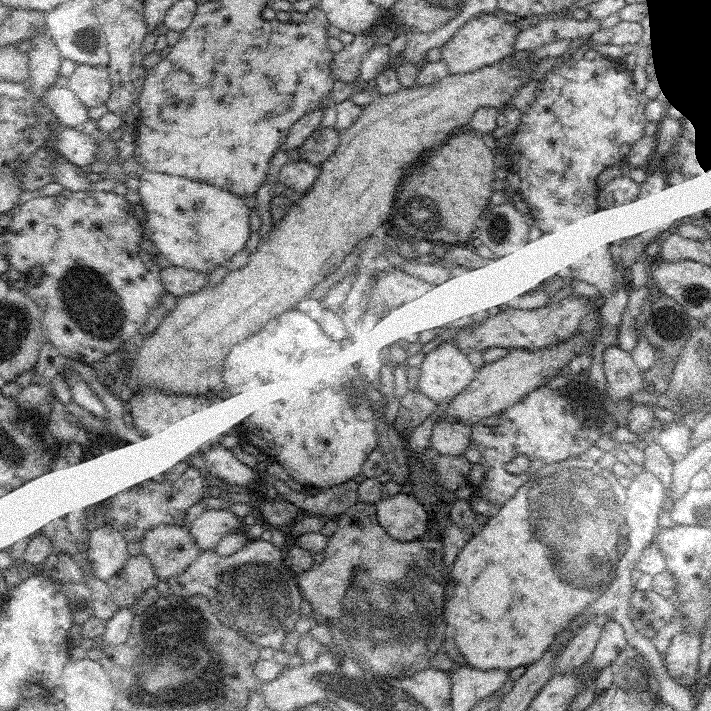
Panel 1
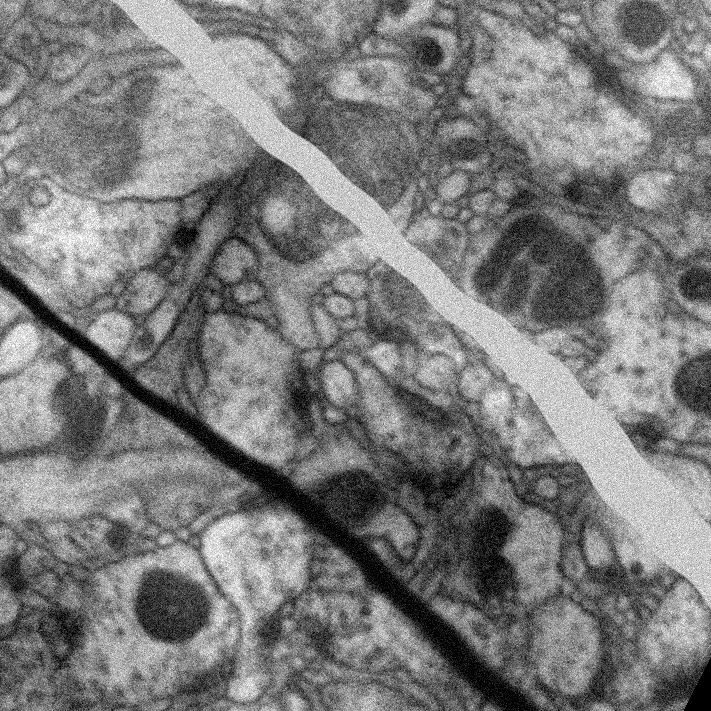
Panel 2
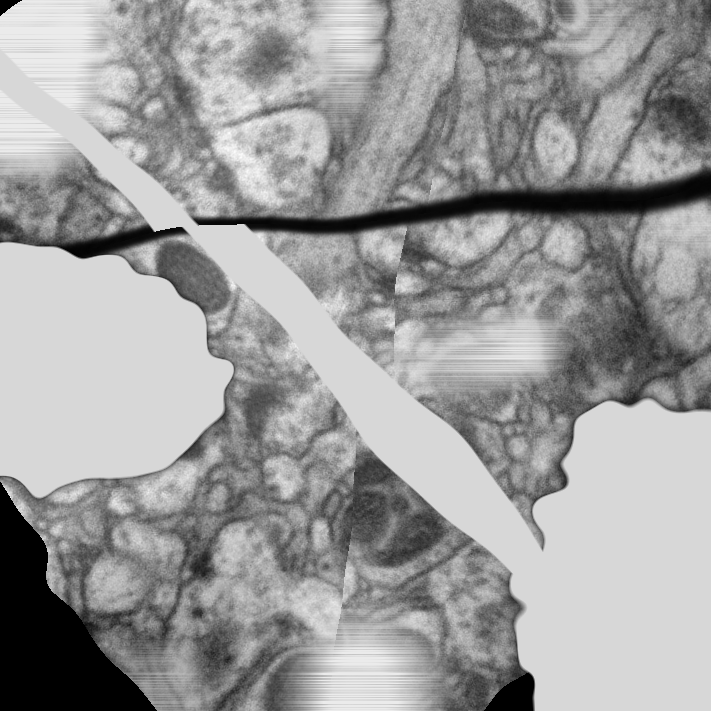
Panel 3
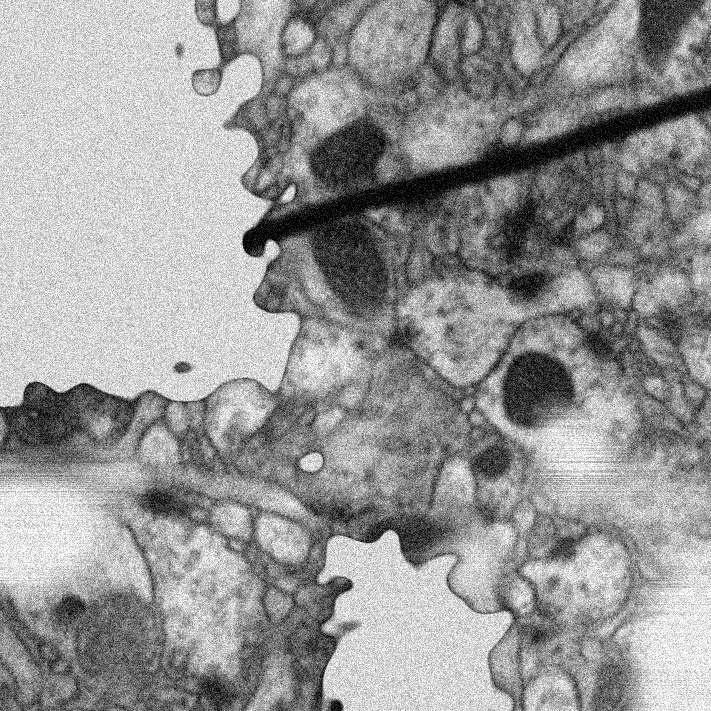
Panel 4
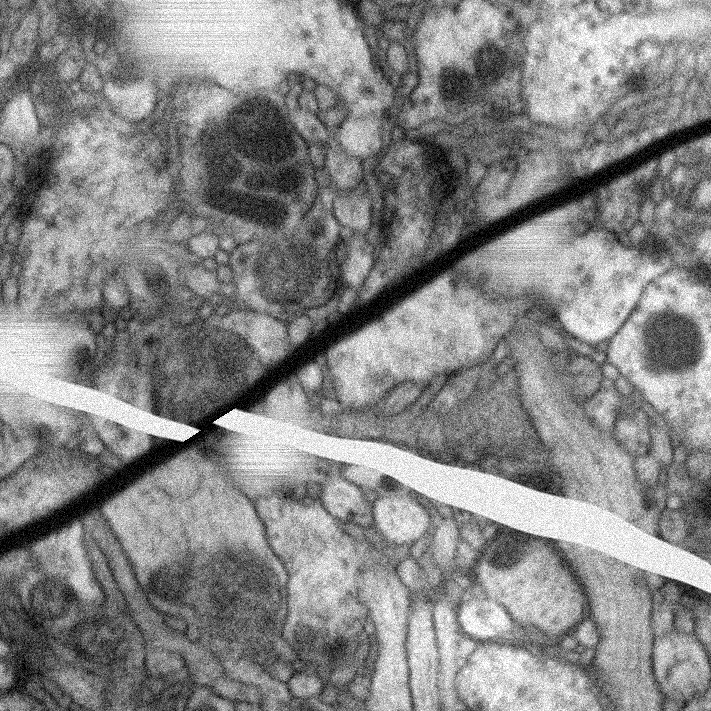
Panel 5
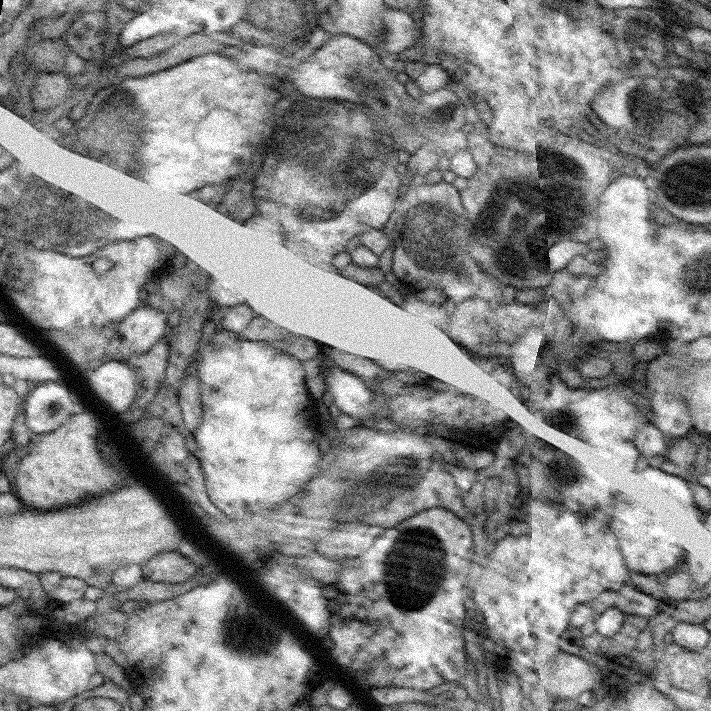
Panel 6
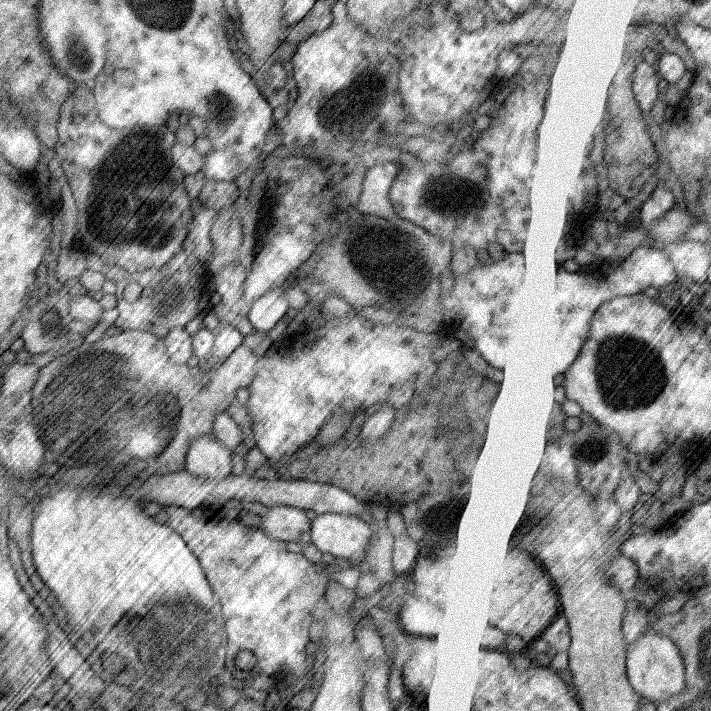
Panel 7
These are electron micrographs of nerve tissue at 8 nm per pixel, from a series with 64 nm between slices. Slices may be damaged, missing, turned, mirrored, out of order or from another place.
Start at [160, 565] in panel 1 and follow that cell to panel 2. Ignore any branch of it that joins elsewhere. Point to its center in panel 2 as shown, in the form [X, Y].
[434, 374]

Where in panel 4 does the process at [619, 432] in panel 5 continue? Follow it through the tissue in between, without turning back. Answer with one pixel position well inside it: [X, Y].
[505, 475]

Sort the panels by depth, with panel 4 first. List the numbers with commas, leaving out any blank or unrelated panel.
4, 7, 2, 5, 6, 3, 1

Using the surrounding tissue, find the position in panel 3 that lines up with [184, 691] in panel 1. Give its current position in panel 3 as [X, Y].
[410, 538]

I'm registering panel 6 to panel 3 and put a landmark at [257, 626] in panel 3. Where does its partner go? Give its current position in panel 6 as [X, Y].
[675, 253]

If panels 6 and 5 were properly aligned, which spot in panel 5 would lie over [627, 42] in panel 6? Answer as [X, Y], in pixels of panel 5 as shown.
[67, 98]

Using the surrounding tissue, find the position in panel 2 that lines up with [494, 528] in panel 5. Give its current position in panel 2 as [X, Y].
[93, 400]

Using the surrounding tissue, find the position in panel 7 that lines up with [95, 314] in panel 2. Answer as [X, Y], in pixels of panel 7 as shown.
[325, 555]

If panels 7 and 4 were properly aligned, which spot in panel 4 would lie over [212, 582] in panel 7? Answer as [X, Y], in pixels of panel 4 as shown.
[154, 575]

